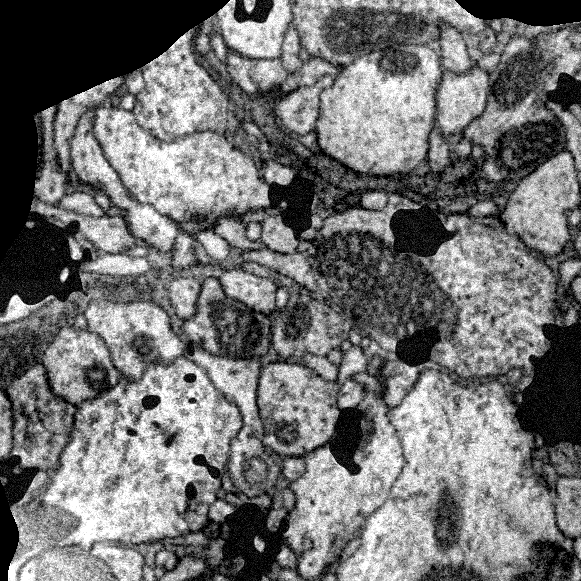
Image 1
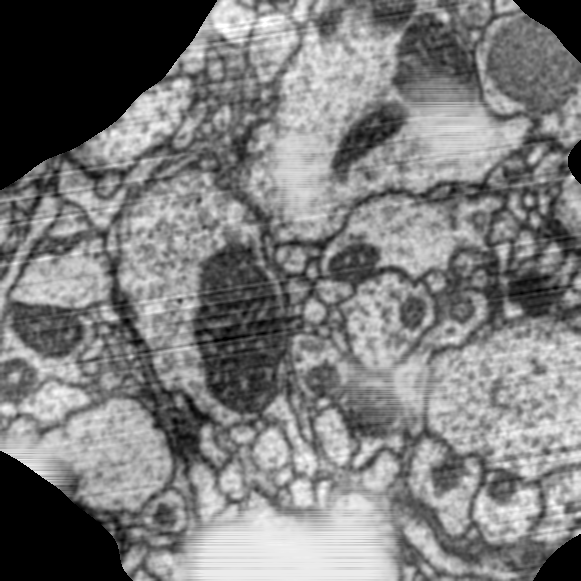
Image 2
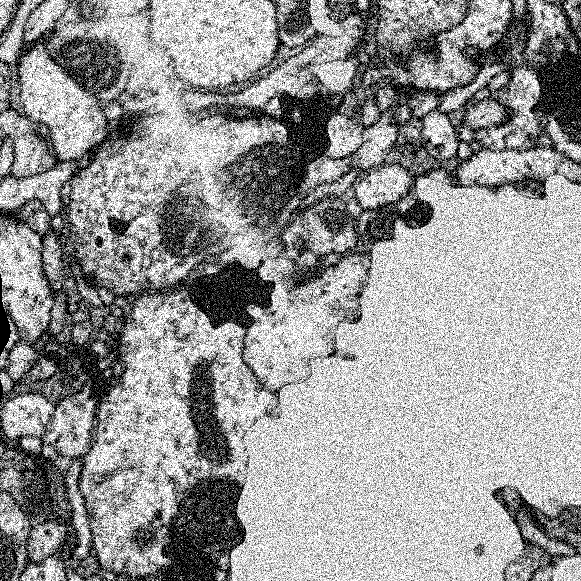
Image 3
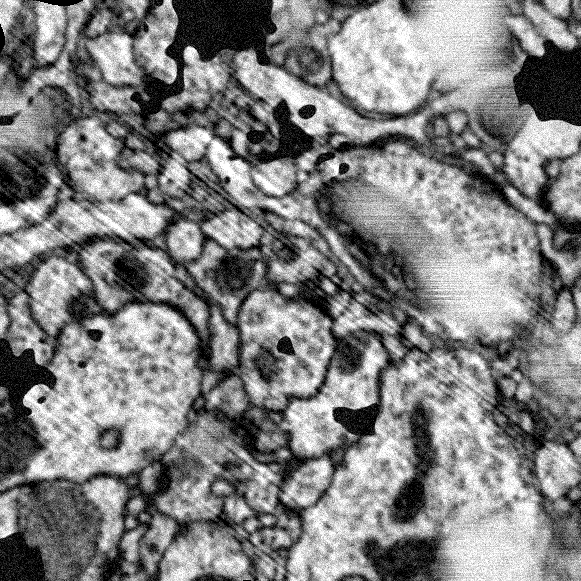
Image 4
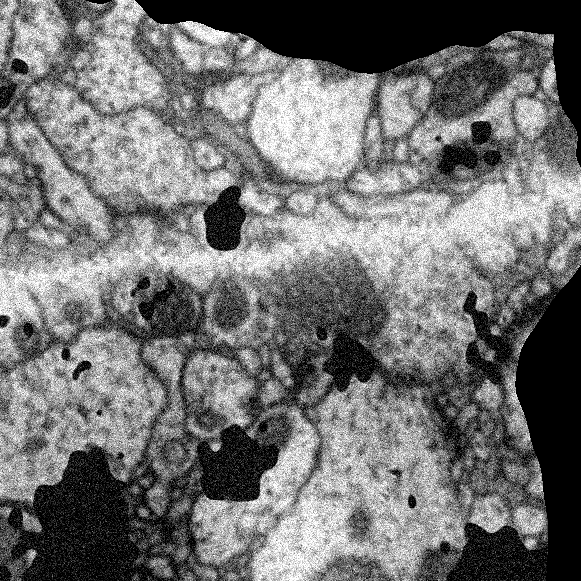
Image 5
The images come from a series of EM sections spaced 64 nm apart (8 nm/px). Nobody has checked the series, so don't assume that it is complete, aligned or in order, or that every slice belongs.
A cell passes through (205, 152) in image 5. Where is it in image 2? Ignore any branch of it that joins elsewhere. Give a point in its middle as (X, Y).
(232, 484)

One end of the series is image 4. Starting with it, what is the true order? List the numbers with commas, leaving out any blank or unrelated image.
4, 3, 2, 1, 5

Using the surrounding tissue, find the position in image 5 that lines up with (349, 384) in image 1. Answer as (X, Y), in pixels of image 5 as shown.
(276, 377)

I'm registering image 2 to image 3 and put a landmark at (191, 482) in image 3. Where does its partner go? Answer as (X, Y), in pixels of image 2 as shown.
(400, 75)

